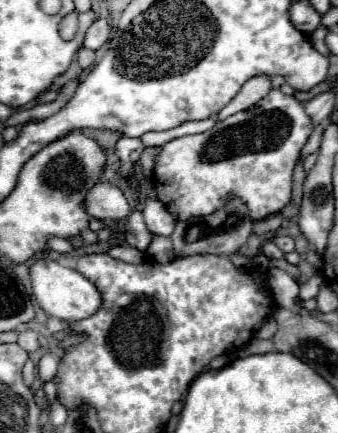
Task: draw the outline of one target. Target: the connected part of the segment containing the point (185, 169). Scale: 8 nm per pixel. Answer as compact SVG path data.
M271 90L255 106L217 122L211 130L203 134L175 138L163 144L153 168L153 186L157 200L165 204L165 208L173 214L177 222L213 214L223 208L231 198L239 198L249 208L249 218L253 222L279 214L291 200L293 168L311 132L313 126L309 124L309 116L305 116L303 104L293 96L285 96L281 90Z

